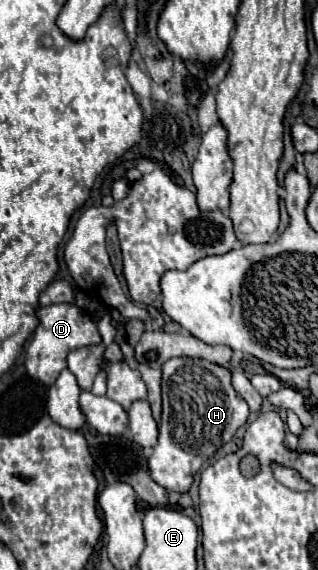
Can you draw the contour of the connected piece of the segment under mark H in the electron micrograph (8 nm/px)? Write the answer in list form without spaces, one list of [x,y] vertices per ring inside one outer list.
[[[175,357],[163,365],[163,417],[159,443],[149,457],[151,477],[163,489],[185,493],[193,483],[193,475],[209,459],[209,453],[227,443],[247,421],[249,405],[231,387],[229,377],[229,369],[205,359]]]

